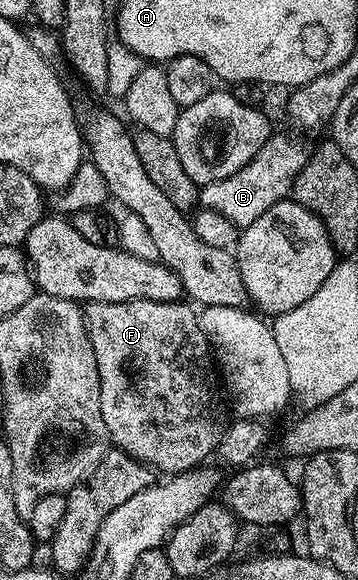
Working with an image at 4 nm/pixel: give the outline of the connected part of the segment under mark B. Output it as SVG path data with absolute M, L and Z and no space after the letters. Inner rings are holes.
M279 132L267 138L261 150L240 171L223 180L213 181L199 192L199 206L220 212L237 228L253 224L262 212L284 201L291 192L297 172L307 163L308 149L297 140Z

